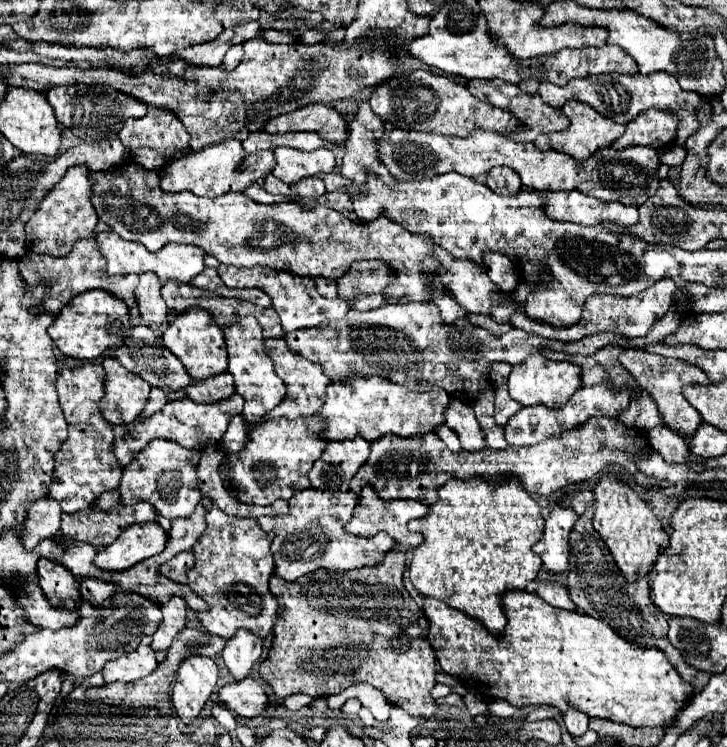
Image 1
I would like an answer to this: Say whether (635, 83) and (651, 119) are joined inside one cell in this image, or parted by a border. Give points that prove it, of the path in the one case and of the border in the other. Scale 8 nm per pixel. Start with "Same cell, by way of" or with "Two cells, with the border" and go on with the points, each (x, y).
Two cells, with the border (627, 125), (634, 118), (637, 118), (640, 112), (653, 107), (663, 111), (671, 111), (671, 115), (674, 115), (679, 120), (674, 144)

